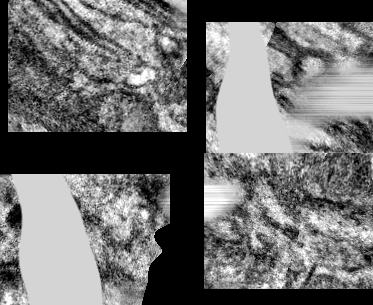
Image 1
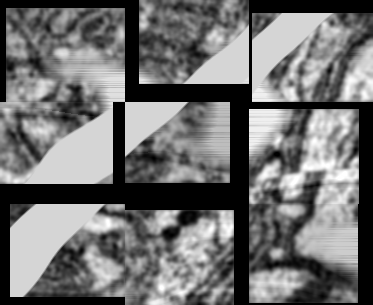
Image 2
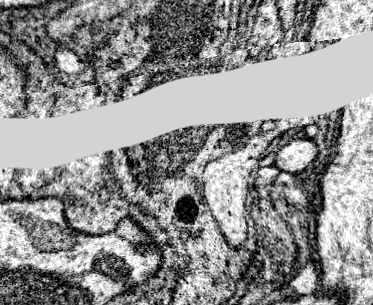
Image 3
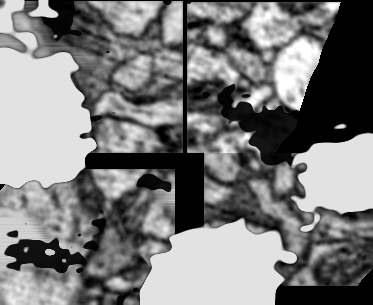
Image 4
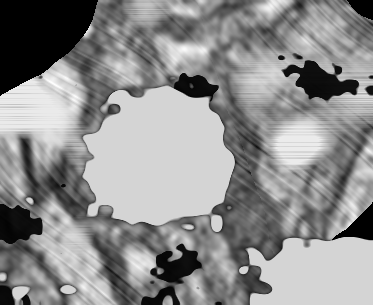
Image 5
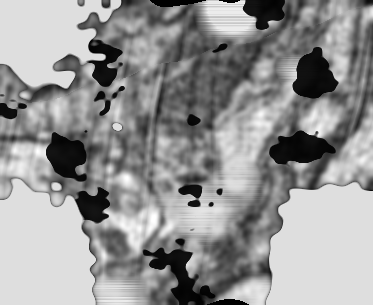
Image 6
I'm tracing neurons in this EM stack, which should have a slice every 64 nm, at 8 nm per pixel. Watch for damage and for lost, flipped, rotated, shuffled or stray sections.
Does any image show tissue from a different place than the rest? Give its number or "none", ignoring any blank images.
4

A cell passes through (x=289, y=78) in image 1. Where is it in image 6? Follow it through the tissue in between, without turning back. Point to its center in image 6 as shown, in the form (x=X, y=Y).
(x=323, y=116)

